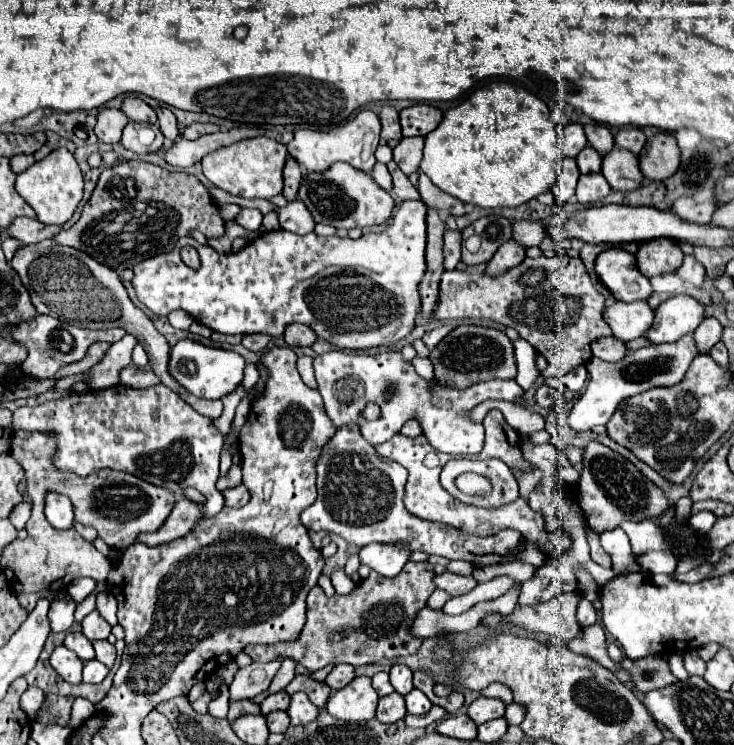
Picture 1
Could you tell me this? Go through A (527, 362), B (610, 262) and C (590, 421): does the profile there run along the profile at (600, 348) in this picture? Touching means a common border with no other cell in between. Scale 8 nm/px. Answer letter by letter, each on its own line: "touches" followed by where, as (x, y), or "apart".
A: apart
B: apart
C: touches (617, 360)

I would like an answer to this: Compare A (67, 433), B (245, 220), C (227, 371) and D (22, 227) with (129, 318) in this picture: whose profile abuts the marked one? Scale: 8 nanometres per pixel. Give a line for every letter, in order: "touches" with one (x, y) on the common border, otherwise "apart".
A: touches (186, 401)
B: apart
C: touches (182, 385)
D: touches (38, 241)

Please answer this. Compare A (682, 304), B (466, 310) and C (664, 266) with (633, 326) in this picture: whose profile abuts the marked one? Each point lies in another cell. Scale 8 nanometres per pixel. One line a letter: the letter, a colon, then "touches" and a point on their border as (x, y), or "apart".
A: touches (652, 322)
B: touches (605, 320)
C: apart

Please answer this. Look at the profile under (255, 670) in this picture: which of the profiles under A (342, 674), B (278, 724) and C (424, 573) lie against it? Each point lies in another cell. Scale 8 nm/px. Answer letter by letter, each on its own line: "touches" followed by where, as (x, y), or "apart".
A: apart
B: apart
C: touches (268, 661)

